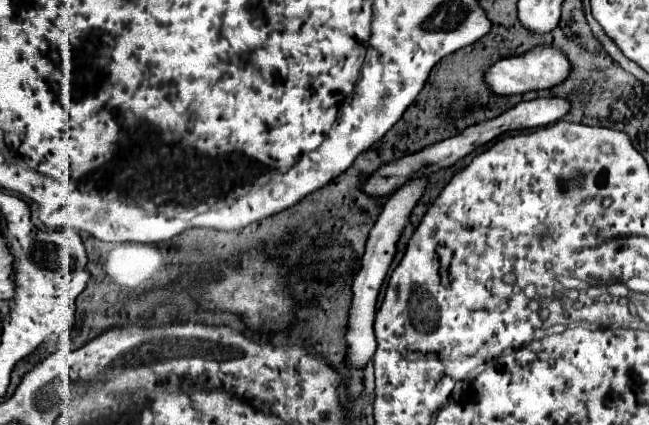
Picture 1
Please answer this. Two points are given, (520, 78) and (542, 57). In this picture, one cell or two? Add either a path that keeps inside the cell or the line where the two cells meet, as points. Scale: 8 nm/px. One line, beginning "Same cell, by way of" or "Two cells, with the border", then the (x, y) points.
Same cell, by way of (532, 69)

